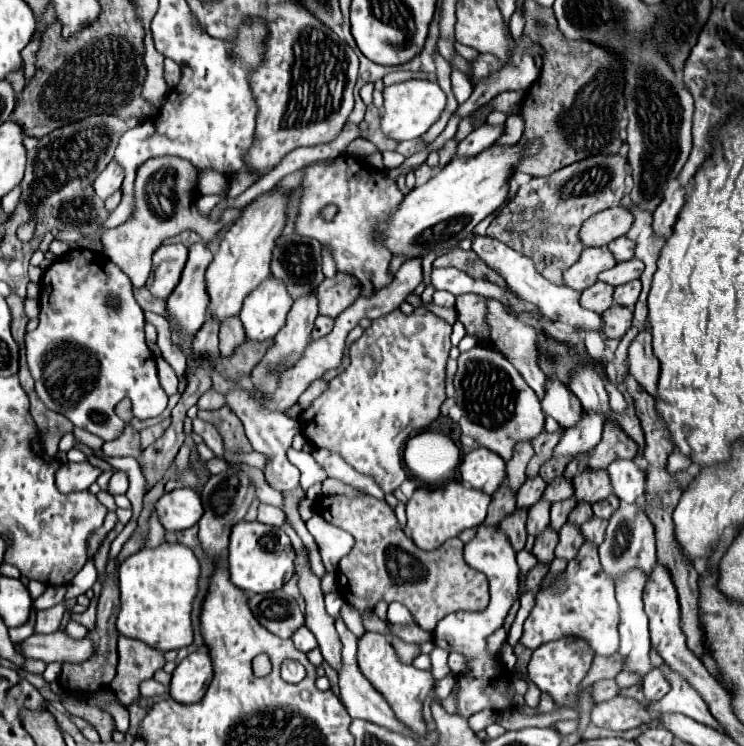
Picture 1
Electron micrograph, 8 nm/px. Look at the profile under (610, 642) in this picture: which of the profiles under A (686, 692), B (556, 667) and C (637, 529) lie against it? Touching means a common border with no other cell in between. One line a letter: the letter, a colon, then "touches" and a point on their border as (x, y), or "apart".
A: apart
B: touches (574, 638)
C: touches (602, 565)

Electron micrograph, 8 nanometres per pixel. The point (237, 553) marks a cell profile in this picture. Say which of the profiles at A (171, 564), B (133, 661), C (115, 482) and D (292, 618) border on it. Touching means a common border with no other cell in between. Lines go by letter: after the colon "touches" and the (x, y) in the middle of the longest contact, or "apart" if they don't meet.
A: apart
B: apart
C: apart
D: touches (265, 592)

